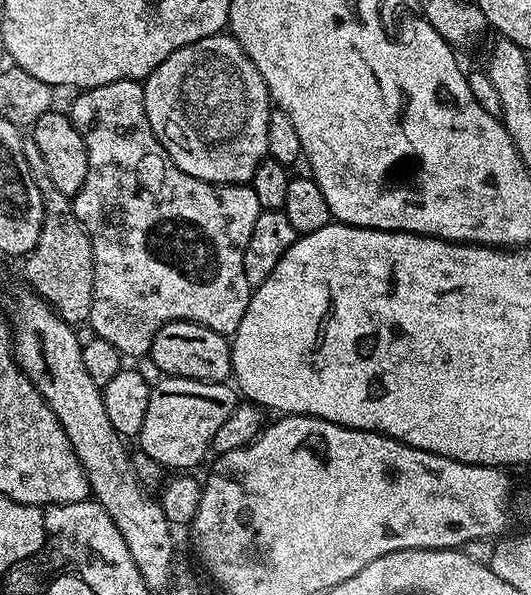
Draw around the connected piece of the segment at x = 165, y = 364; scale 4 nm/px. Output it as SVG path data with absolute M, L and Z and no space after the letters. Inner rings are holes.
M170 321L154 333L148 356L168 377L183 377L193 381L226 383L232 377L231 342L227 334L217 333L194 321Z

